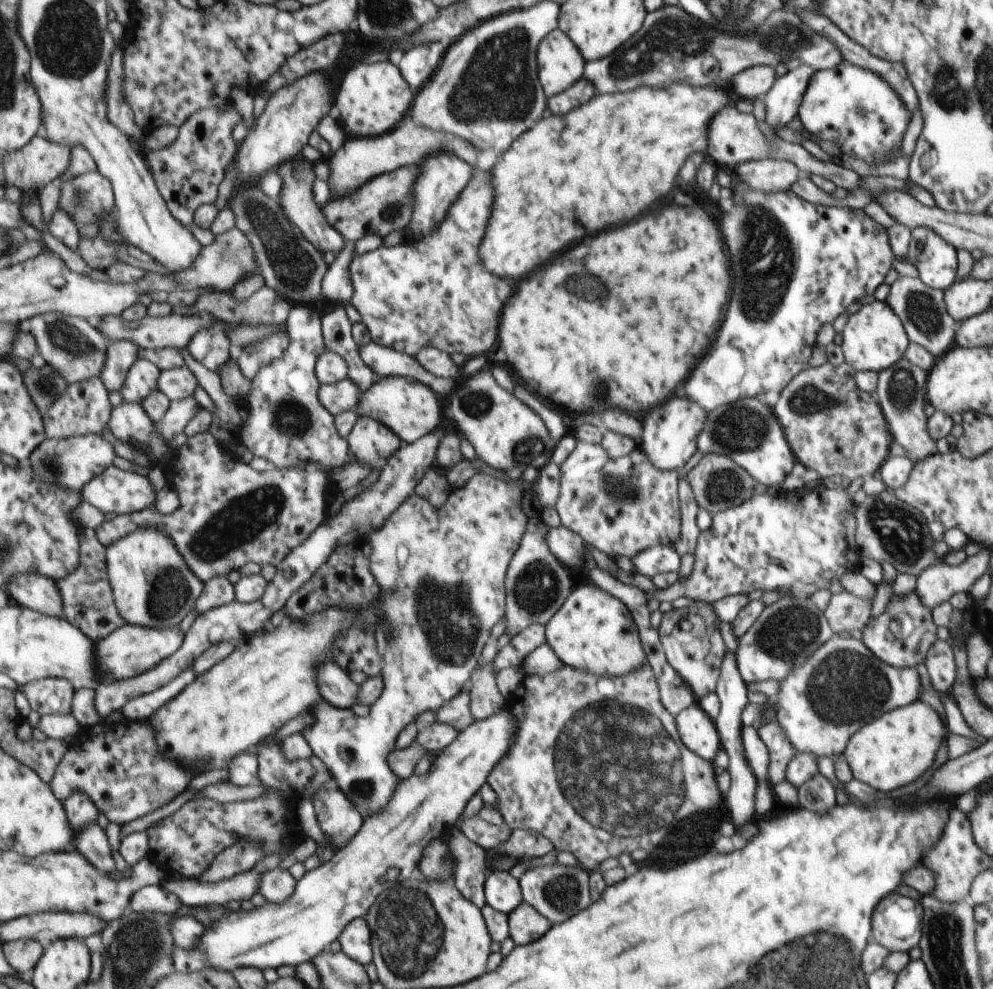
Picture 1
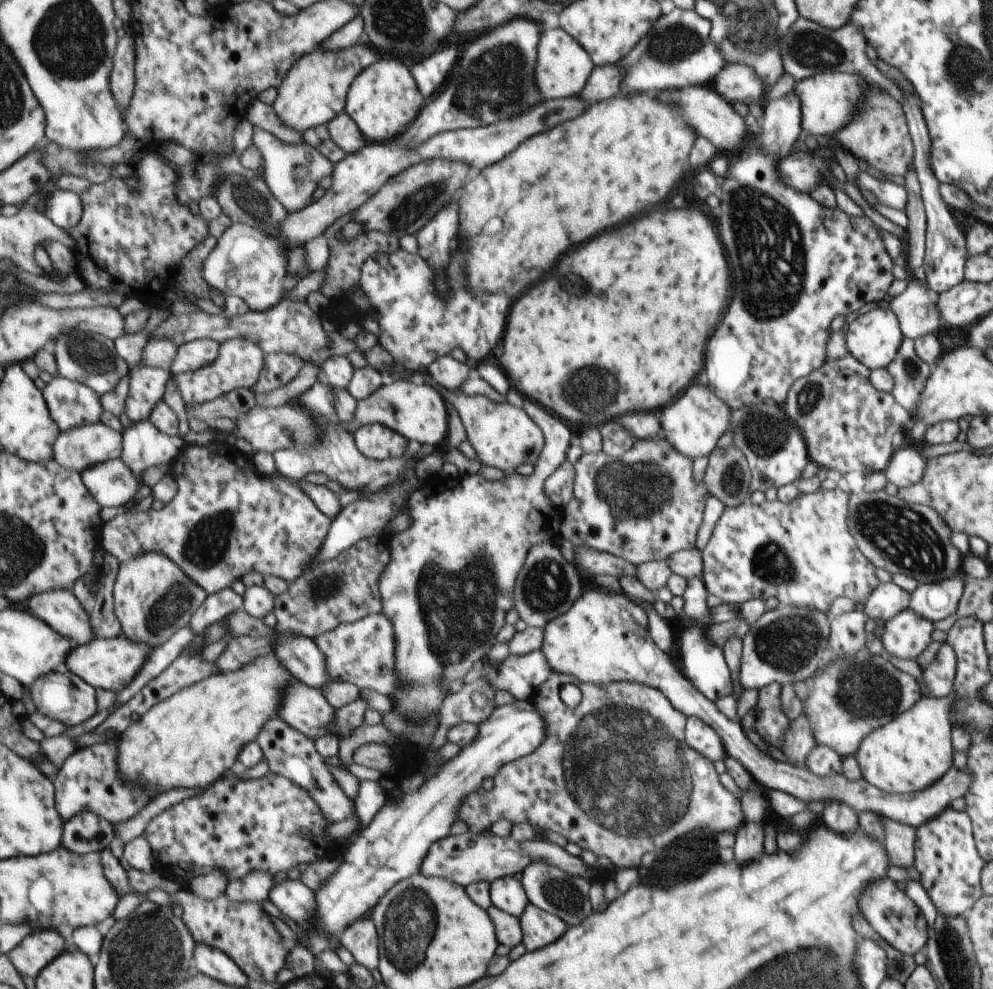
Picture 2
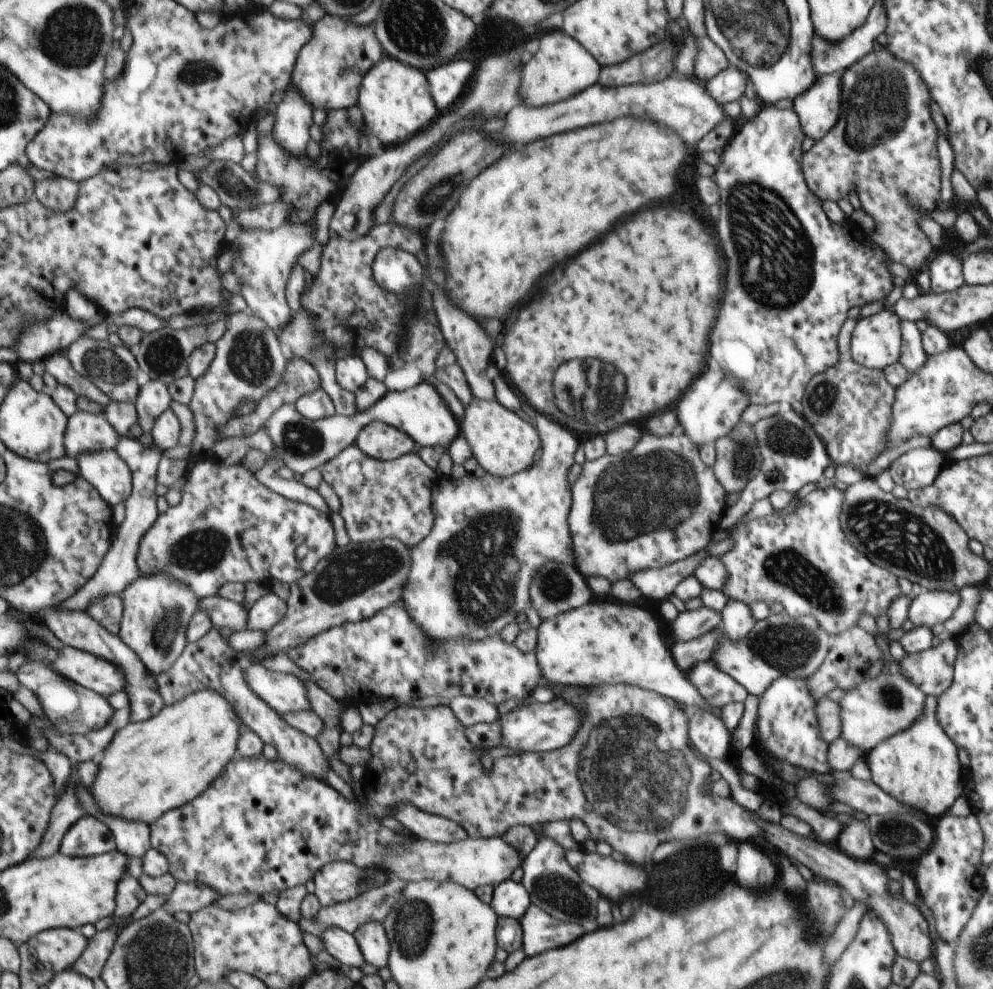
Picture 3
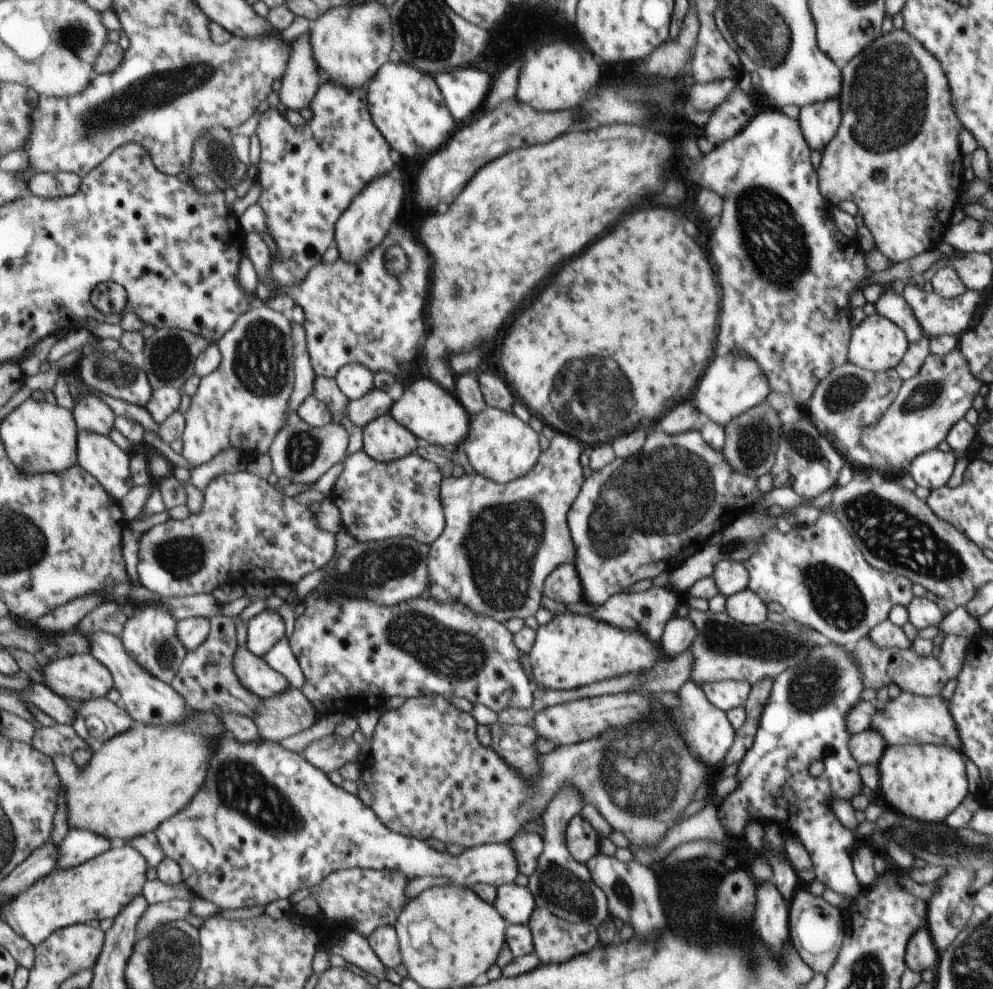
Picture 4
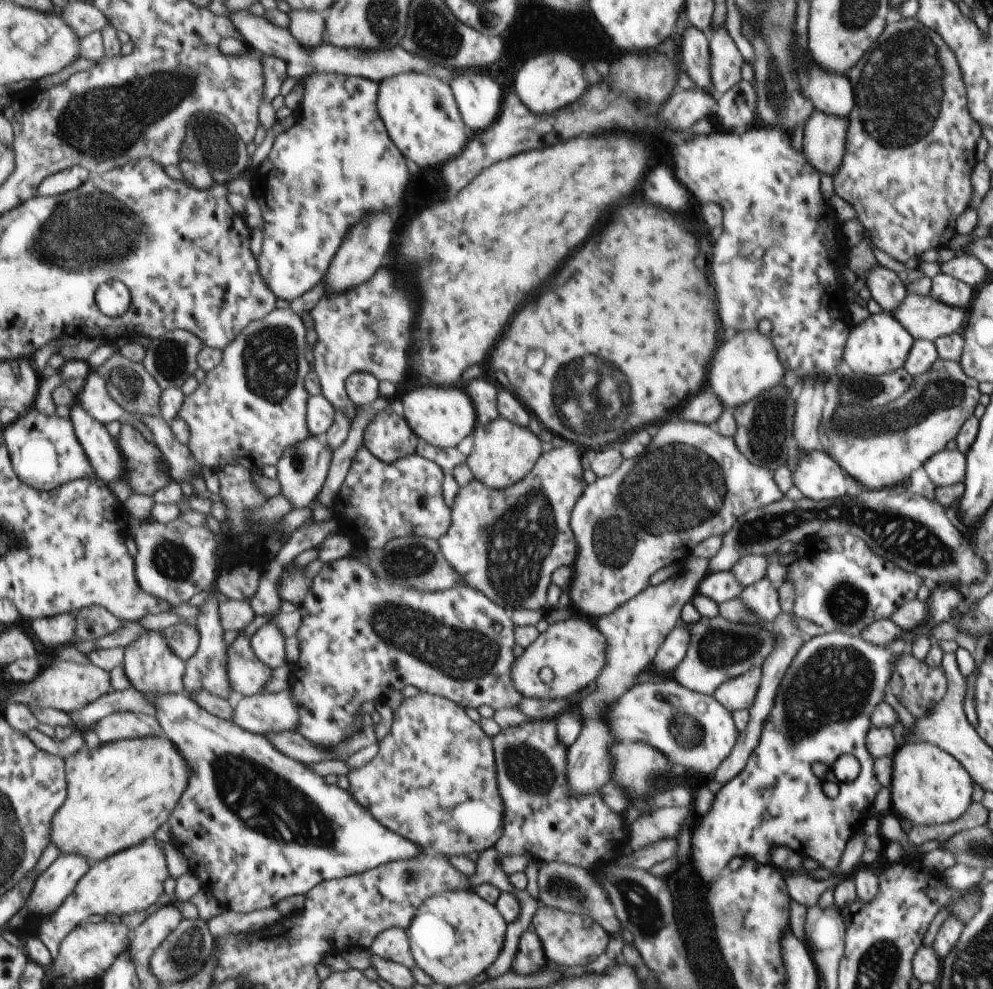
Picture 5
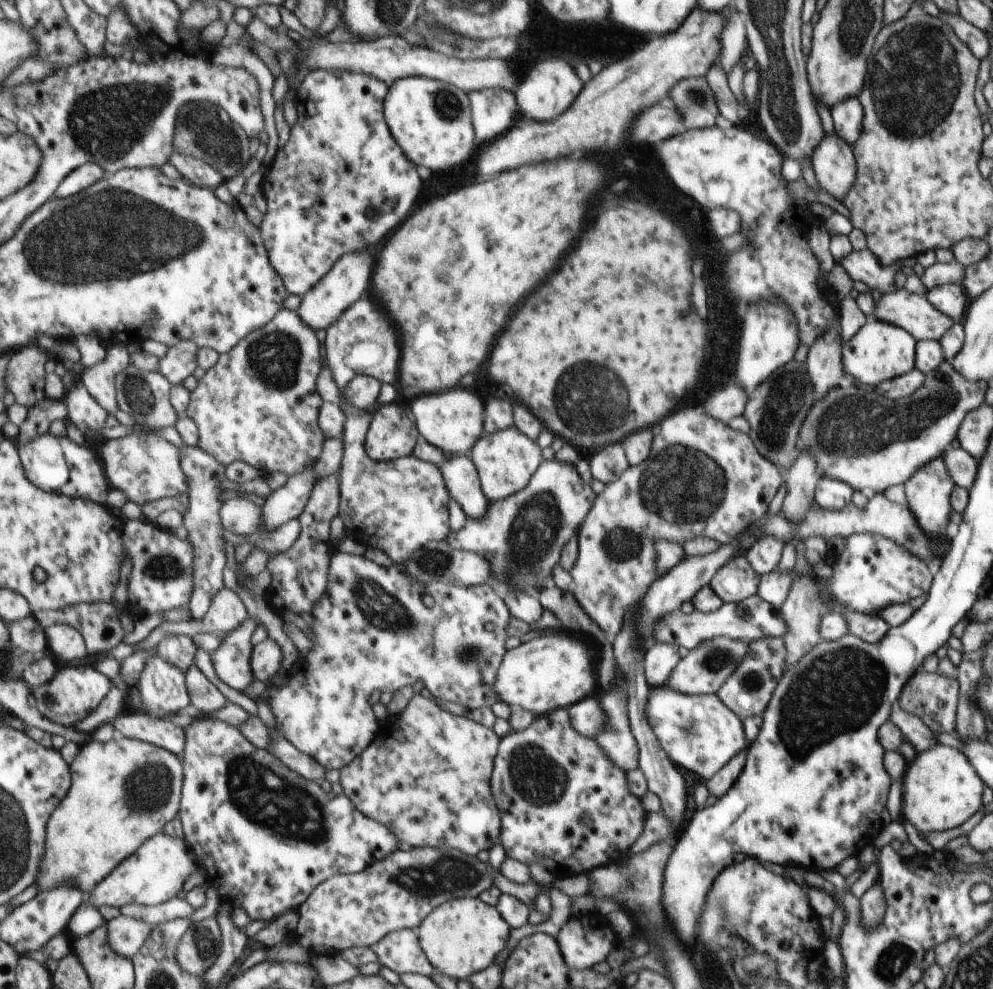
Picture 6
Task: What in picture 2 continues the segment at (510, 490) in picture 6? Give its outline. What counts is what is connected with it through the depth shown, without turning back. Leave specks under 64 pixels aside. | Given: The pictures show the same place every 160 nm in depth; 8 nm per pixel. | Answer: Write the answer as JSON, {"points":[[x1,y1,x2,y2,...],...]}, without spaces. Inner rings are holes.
{"points":[[448,391,445,398,459,411,468,432,468,439,475,447,482,464,499,468,505,474,513,474,519,464,534,464,545,444,545,439,542,429,523,412,523,409,515,408,509,403,494,403,482,395]]}

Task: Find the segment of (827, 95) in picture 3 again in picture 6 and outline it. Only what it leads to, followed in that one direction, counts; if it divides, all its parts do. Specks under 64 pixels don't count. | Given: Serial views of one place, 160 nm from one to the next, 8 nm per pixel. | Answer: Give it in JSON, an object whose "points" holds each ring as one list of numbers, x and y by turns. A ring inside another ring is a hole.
{"points":[[835,134,827,136,812,153,810,163,818,186,841,202,856,180,853,147]]}

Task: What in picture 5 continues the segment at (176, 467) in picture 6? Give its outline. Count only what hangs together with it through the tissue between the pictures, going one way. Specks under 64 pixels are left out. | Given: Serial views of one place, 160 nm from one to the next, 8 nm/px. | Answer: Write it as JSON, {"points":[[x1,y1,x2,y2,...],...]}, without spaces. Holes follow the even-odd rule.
{"points":[[123,422,117,442,126,460,125,480,133,492,153,496,157,490,175,481,166,454,154,436,145,438,131,423]]}

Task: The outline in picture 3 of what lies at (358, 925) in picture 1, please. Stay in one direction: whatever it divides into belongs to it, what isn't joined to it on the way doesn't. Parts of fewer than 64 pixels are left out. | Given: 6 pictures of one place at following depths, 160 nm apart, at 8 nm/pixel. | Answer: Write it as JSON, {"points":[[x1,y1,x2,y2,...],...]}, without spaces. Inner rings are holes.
{"points":[[373,921,364,924,354,932,354,935,359,941,367,963,377,968,389,966,392,942,382,922]]}

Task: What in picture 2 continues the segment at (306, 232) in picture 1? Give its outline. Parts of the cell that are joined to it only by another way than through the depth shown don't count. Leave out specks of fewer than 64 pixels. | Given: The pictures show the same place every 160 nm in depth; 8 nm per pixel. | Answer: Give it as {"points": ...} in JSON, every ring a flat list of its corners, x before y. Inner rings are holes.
{"points":[[255,127,254,144,263,156,261,175,272,195,286,208,287,213,304,210,315,202,314,194,318,189,317,182,324,176,334,173,335,166,318,148,302,140,302,143,291,144,279,140,267,130]]}

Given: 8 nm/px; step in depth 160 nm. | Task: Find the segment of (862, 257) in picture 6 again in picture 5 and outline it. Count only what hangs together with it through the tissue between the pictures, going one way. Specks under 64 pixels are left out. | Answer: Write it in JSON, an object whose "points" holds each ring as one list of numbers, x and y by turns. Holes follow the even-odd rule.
{"points":[[881,266,870,268,864,274,870,298,875,300,881,311,890,313,906,296,906,290,897,275]]}

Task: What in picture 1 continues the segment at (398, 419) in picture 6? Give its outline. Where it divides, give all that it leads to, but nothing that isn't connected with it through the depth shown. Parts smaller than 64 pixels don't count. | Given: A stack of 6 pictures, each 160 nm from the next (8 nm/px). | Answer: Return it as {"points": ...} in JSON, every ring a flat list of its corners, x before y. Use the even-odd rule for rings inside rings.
{"points":[[359,416,355,428,347,439,350,442,350,449,357,460,372,466,380,464,384,459,389,460,405,444,402,438,395,434,395,431,391,430,386,424,379,422,378,419,361,416]]}

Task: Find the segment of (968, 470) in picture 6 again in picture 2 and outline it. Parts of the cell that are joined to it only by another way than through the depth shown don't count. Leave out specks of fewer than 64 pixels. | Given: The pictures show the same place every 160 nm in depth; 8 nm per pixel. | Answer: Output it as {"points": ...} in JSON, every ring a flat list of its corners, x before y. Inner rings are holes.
{"points":[[907,443,902,445,883,470,886,482,894,484,898,489,915,485,923,476,926,460,915,447]]}

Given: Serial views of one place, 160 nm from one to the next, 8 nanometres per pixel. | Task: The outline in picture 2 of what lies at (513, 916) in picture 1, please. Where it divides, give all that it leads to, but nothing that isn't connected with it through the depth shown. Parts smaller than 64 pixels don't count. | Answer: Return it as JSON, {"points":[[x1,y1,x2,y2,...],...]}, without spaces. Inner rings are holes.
{"points":[[529,902,518,918,521,922,521,943,529,952,555,942,567,928,563,919,549,914]]}

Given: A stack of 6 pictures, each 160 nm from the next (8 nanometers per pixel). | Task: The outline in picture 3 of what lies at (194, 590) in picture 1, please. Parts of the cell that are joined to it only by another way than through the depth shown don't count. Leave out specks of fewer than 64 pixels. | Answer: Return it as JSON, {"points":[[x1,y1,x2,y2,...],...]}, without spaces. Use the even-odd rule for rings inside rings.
{"points":[[163,573,148,577,140,575,121,594,125,613,118,635,142,658,155,676,166,673,183,654,188,643,187,627,199,610,200,598,184,584]]}

